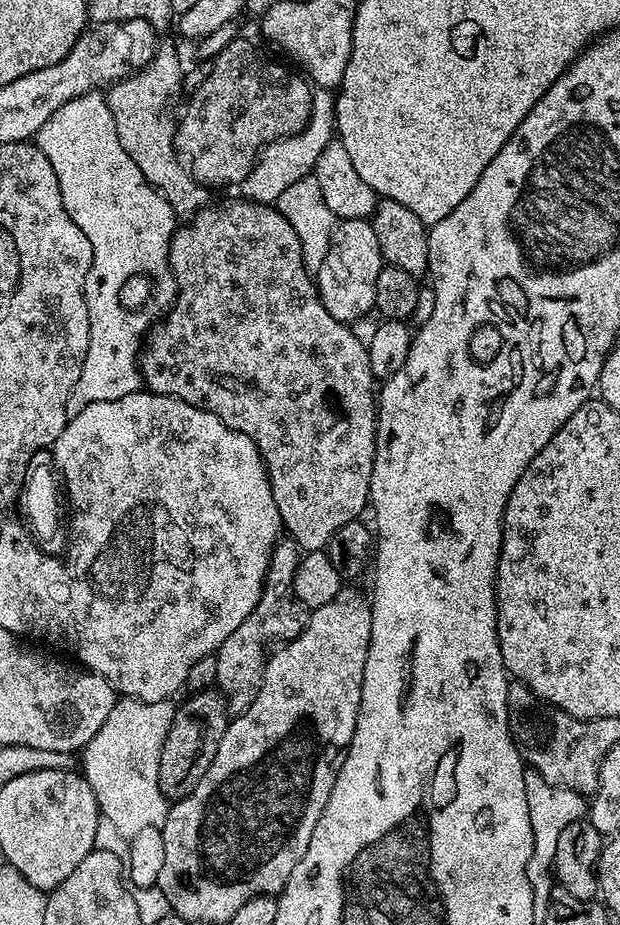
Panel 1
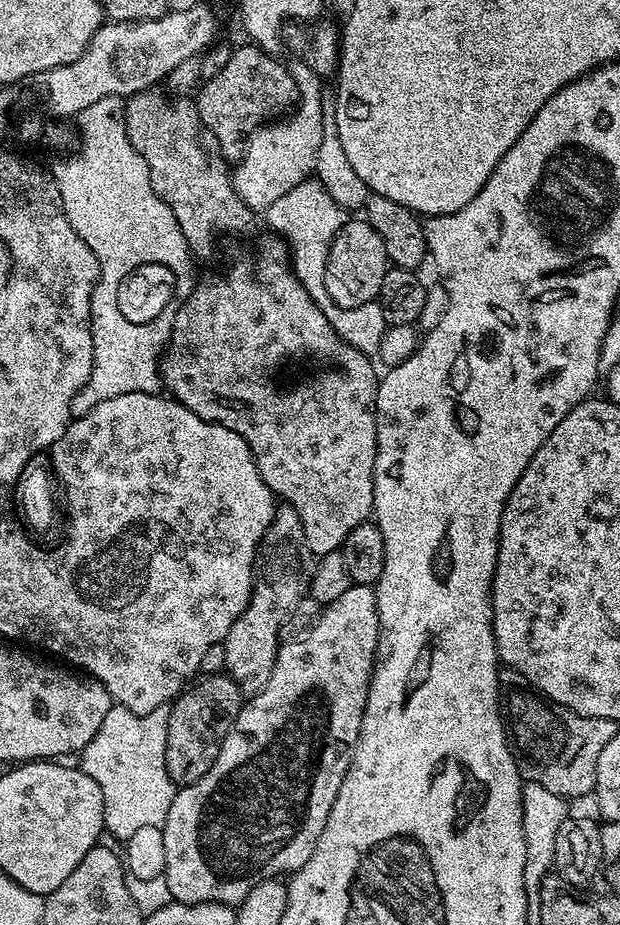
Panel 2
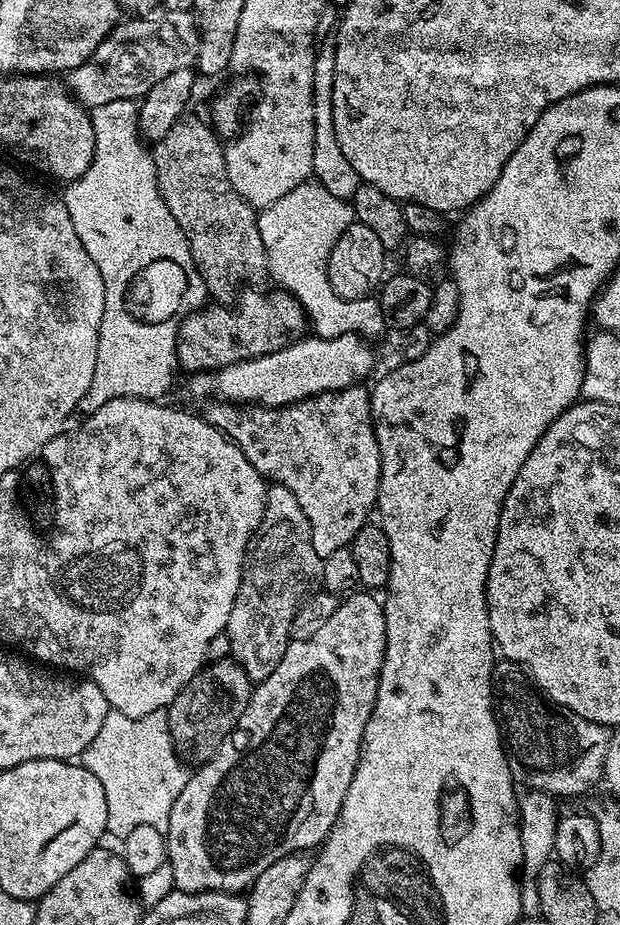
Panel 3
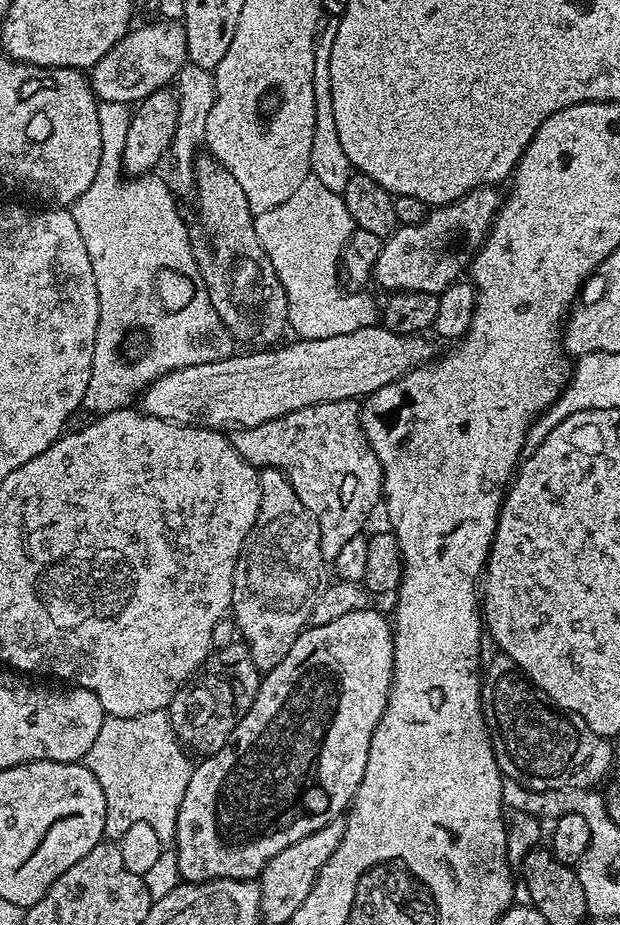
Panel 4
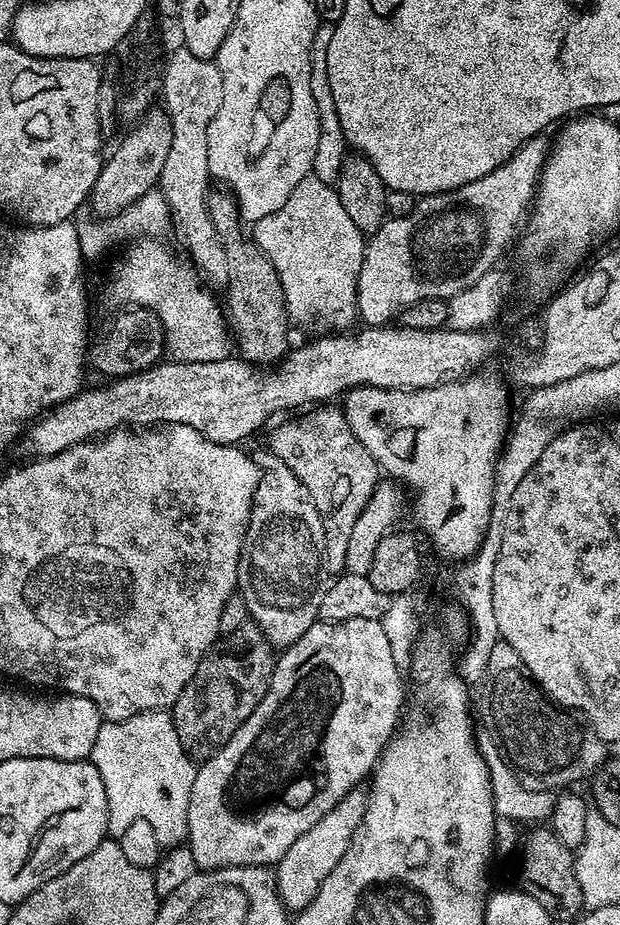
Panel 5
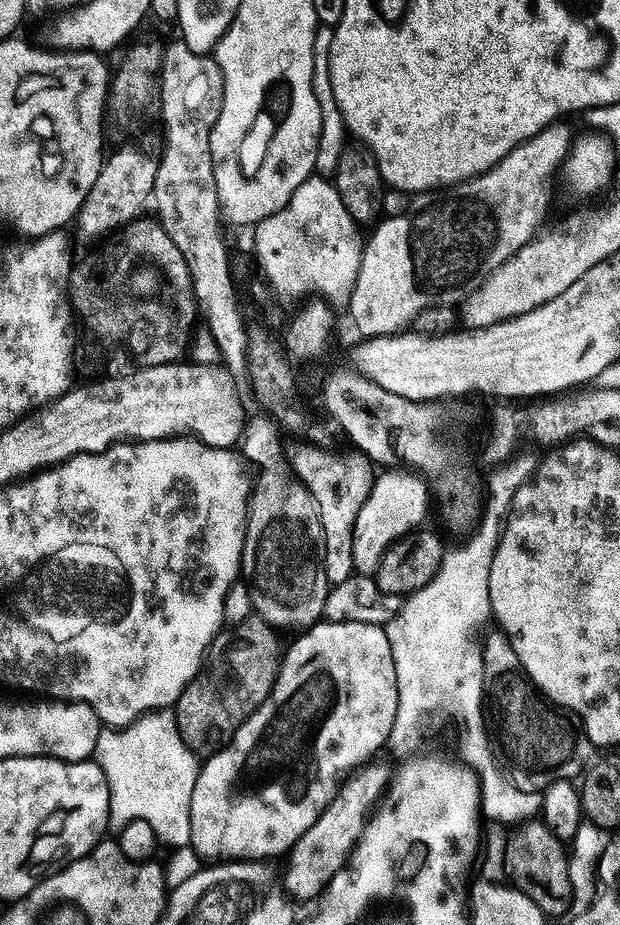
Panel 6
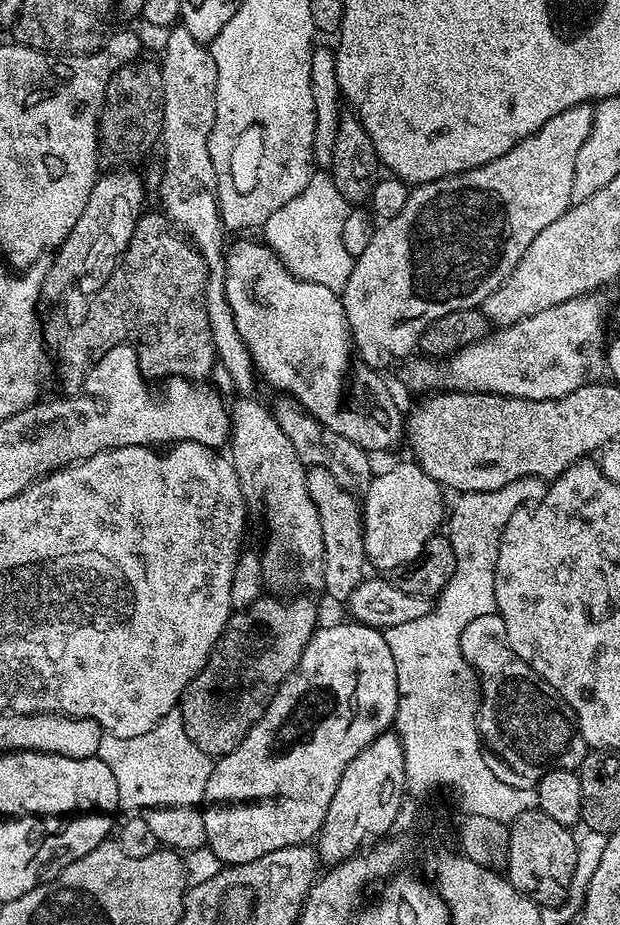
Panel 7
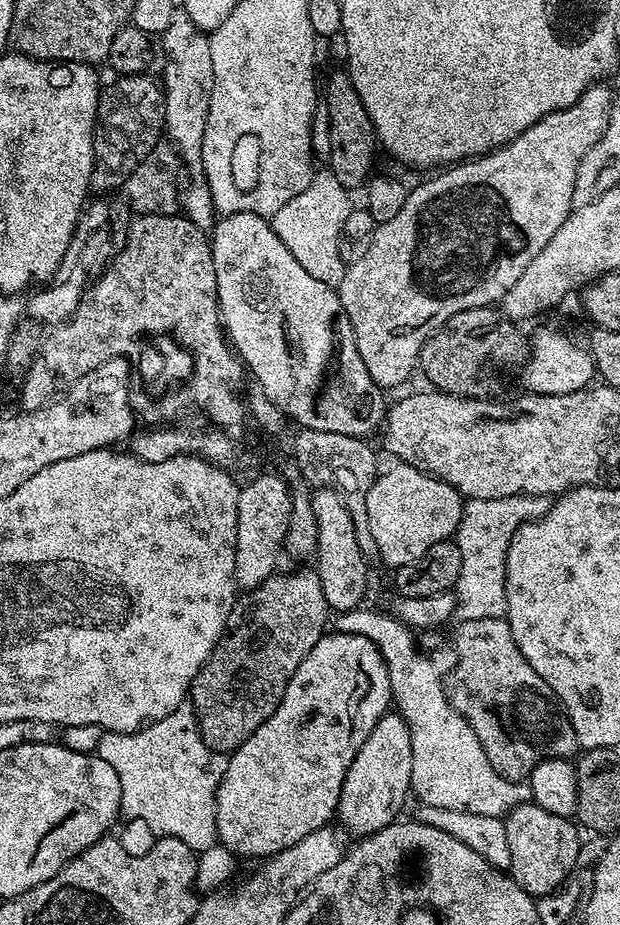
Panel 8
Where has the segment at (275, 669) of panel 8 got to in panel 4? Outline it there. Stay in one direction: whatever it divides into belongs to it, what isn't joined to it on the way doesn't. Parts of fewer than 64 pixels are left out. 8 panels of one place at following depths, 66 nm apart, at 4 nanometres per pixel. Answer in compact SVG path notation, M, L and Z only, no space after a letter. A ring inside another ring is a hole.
M235 642L225 649L215 650L204 665L174 694L166 711L172 718L172 728L185 749L211 756L230 738L236 723L250 710L260 689L262 673L250 656L247 644Z

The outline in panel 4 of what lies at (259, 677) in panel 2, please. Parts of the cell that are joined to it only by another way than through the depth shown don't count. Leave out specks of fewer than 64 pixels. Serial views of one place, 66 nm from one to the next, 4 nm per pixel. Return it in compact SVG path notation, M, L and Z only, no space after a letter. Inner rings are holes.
M261 468L259 473L260 517L234 566L231 611L250 656L261 673L266 673L290 654L290 646L309 627L314 602L326 586L326 561L322 558L318 522L302 506L294 486L277 468Z

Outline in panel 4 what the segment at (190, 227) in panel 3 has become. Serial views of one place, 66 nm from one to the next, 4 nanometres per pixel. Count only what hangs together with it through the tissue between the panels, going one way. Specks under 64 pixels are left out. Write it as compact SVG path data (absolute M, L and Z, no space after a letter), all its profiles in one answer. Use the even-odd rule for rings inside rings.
M210 154L201 155L194 167L196 212L200 215L200 232L205 236L195 237L194 251L210 302L220 323L231 332L233 341L240 343L241 340L252 350L271 349L279 345L285 339L284 332L289 331L288 302L274 265L255 234L246 194L242 194L242 186L238 186L234 174Z

